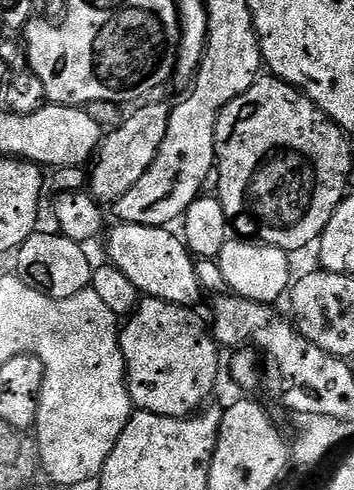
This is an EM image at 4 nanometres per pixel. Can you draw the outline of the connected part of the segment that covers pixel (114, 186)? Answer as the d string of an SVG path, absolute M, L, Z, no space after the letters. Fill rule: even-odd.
M144 102L139 106L143 107L137 108L124 121L123 127L102 136L99 150L93 156L91 169L89 167L89 191L100 205L113 205L125 197L125 193L129 193L129 189L133 189L133 185L145 177L149 165L153 163L153 157L157 157L157 149L161 149L161 141L165 141L171 107L166 102Z

